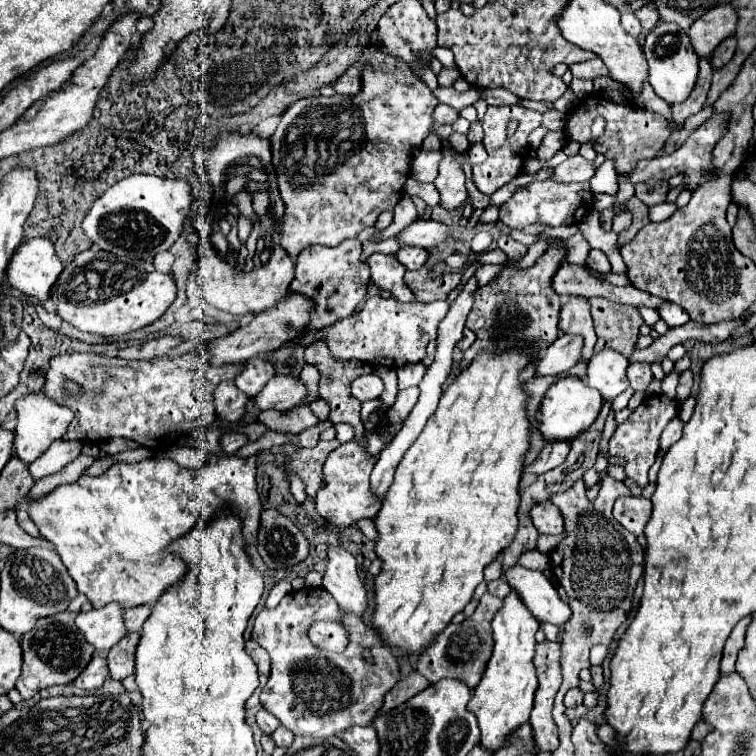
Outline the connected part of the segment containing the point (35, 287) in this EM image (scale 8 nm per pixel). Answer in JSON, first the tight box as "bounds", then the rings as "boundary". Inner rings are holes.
{"bounds":[7,236,65,302],"boundary":[[[41,236],[29,238],[17,246],[13,258],[9,260],[7,282],[25,296],[35,296],[37,300],[47,302],[51,286],[63,266],[65,264],[57,258],[51,240]]]}

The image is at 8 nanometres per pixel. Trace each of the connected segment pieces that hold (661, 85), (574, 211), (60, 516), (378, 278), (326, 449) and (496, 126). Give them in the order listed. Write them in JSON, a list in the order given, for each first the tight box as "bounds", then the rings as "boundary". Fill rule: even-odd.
[{"bounds":[645,24,699,106],"boundary":[[[675,24],[655,26],[647,34],[645,58],[647,58],[647,66],[649,66],[649,84],[653,86],[655,94],[661,100],[665,100],[669,106],[673,106],[677,102],[685,102],[685,98],[689,98],[689,94],[695,86],[697,72],[699,72],[699,66],[697,66],[699,58],[693,54],[687,32],[679,30]]]},{"bounds":[499,180,593,230],"boundary":[[[553,180],[529,182],[517,188],[517,192],[499,208],[499,220],[505,222],[509,228],[517,228],[517,230],[523,230],[533,222],[543,222],[547,226],[579,224],[581,218],[589,212],[591,202],[593,202],[593,194],[587,182],[571,182],[571,184],[559,184]]]},{"bounds":[27,456,261,608],"boundary":[[[207,456],[207,464],[199,470],[187,470],[171,460],[147,458],[137,464],[115,464],[101,476],[81,476],[73,484],[61,484],[49,494],[31,500],[27,506],[29,518],[39,528],[39,534],[55,544],[57,554],[67,566],[81,594],[89,598],[93,608],[119,602],[123,608],[153,604],[157,598],[187,572],[181,558],[165,552],[171,540],[181,538],[193,530],[195,522],[211,518],[217,510],[229,508],[243,520],[243,536],[247,542],[257,538],[261,502],[255,490],[255,462],[257,456]]]},{"bounds":[369,254,415,302],"boundary":[[[371,254],[369,256],[369,268],[371,268],[371,282],[377,284],[383,290],[389,290],[399,302],[413,302],[415,296],[413,292],[405,286],[403,274],[405,266],[397,262],[393,254]]]},{"bounds":[285,440,341,498],"boundary":[[[337,440],[319,441],[315,448],[295,448],[295,446],[285,446],[287,450],[287,472],[297,472],[303,482],[307,484],[307,496],[315,498],[319,486],[321,486],[321,476],[323,476],[323,464],[333,448],[338,448],[341,443]]]},{"bounds":[473,104,541,196],"boundary":[[[519,104],[513,106],[489,106],[485,120],[483,120],[483,130],[485,130],[485,138],[483,138],[483,146],[487,148],[489,158],[483,162],[483,166],[473,166],[473,182],[477,186],[479,192],[491,196],[495,190],[499,190],[503,184],[511,182],[523,168],[525,160],[529,158],[529,146],[527,146],[527,136],[533,128],[537,128],[541,124],[541,112],[537,110],[529,110],[523,108]],[[511,120],[517,120],[519,126],[517,130],[509,136],[507,134],[507,124]]]}]

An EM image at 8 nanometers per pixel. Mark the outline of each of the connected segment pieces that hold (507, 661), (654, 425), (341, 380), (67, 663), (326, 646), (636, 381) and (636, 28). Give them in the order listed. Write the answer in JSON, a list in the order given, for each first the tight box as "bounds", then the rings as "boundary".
[{"bounds":[469,592,539,752],"boundary":[[[511,592],[491,624],[493,624],[495,648],[479,686],[473,690],[469,712],[475,714],[477,718],[481,730],[481,746],[489,752],[497,752],[499,748],[507,746],[509,736],[529,720],[533,708],[533,696],[537,690],[533,648],[539,622],[533,618],[529,610],[525,610],[525,604],[519,600],[519,596]]]},{"bounds":[609,394,679,488],"boundary":[[[651,394],[647,396],[635,410],[633,414],[617,426],[615,434],[609,440],[609,454],[621,456],[627,460],[625,472],[631,480],[635,480],[641,488],[647,486],[647,470],[651,468],[651,464],[657,458],[657,450],[659,450],[659,436],[663,432],[663,428],[677,416],[679,412],[679,402],[669,400],[665,394]]]},{"bounds":[307,340,371,440],"boundary":[[[317,340],[317,342],[313,342],[313,344],[307,346],[307,364],[313,364],[319,370],[319,374],[321,374],[319,396],[325,398],[331,404],[331,416],[329,416],[329,420],[331,422],[349,422],[355,428],[355,440],[361,440],[363,434],[365,434],[365,428],[363,428],[363,422],[361,422],[361,416],[359,416],[361,414],[361,402],[357,398],[353,398],[349,386],[351,386],[351,382],[355,378],[371,372],[371,368],[367,366],[367,362],[357,362],[357,360],[337,362],[329,354],[329,350],[325,346],[325,340]]]},{"bounds":[15,610,95,700],"boundary":[[[65,610],[65,612],[53,614],[49,618],[39,618],[35,622],[35,628],[23,636],[23,640],[21,640],[23,672],[15,684],[15,688],[19,690],[23,700],[33,698],[43,688],[73,682],[85,670],[85,666],[91,662],[95,650],[93,650],[93,646],[89,646],[89,642],[85,642],[81,630],[77,630],[75,616],[77,616],[77,612]]]},{"bounds":[309,622,349,652],"boundary":[[[315,622],[309,628],[309,638],[319,650],[343,652],[349,644],[349,634],[341,622]]]},{"bounds":[627,362,653,392],"boundary":[[[635,362],[635,364],[629,364],[629,368],[627,368],[627,378],[629,378],[633,390],[645,392],[647,386],[649,386],[649,382],[653,380],[653,374],[651,374],[647,362]]]},{"bounds":[621,12,641,36],"boundary":[[[623,12],[621,14],[621,26],[631,36],[637,36],[641,32],[641,24],[639,24],[639,20],[637,20],[637,16],[633,12]]]}]

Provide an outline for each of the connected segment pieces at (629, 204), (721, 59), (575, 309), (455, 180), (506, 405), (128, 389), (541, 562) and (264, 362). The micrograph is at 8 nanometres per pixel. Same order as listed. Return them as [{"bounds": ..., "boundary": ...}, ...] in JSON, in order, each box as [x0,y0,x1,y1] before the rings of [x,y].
[{"bounds":[615,198,649,248],"boundary":[[[631,198],[631,200],[627,200],[625,204],[615,204],[615,214],[619,214],[619,212],[623,212],[623,210],[629,210],[631,214],[633,214],[633,222],[631,222],[631,226],[627,228],[627,230],[623,230],[621,234],[619,234],[619,240],[617,240],[617,246],[621,248],[625,242],[629,242],[645,224],[649,224],[649,208],[639,200],[639,198]]]},{"bounds":[709,36,737,70],"boundary":[[[729,36],[729,38],[725,38],[721,42],[721,46],[717,46],[717,50],[713,50],[713,54],[709,56],[709,60],[711,60],[711,64],[713,64],[715,70],[719,70],[721,66],[725,66],[733,58],[735,46],[737,46],[737,40],[733,36]]]},{"bounds":[559,296,595,362],"boundary":[[[569,296],[563,300],[559,328],[565,334],[583,336],[581,362],[589,362],[593,356],[593,346],[595,346],[595,330],[593,330],[593,320],[589,312],[589,302],[583,296]]]},{"bounds":[435,150,467,210],"boundary":[[[441,150],[441,154],[443,158],[439,166],[439,176],[435,178],[435,186],[441,194],[441,206],[445,210],[455,210],[467,198],[465,174],[451,150]]]},{"bounds":[371,350,531,656],"boundary":[[[517,350],[503,352],[497,356],[491,356],[487,352],[477,354],[477,358],[471,362],[471,366],[467,370],[463,370],[457,376],[457,380],[443,392],[435,414],[427,420],[423,432],[417,436],[417,440],[405,452],[403,460],[397,464],[393,482],[391,482],[385,498],[381,500],[381,510],[377,512],[377,516],[373,520],[375,530],[377,530],[377,540],[375,540],[373,550],[375,550],[377,558],[381,560],[381,572],[375,576],[375,586],[373,586],[375,588],[375,596],[373,596],[375,608],[373,608],[373,616],[371,616],[371,626],[377,630],[377,634],[381,636],[381,642],[385,646],[399,648],[403,652],[403,656],[421,654],[421,650],[425,650],[435,640],[435,636],[441,630],[445,630],[445,626],[451,622],[451,618],[455,614],[463,612],[463,608],[473,598],[477,584],[483,580],[485,566],[495,562],[499,558],[499,552],[503,552],[515,536],[517,508],[519,508],[519,478],[521,478],[521,470],[523,470],[523,456],[529,448],[529,420],[527,420],[527,410],[523,408],[529,394],[519,380],[519,374],[527,364],[531,364],[531,358],[525,352],[517,352]]]},{"bounds":[45,352,239,448],"boundary":[[[199,352],[151,362],[107,358],[101,354],[67,354],[51,360],[45,394],[75,412],[65,440],[99,442],[129,438],[149,448],[151,440],[165,444],[179,434],[213,424],[213,390],[221,380],[233,380],[239,370],[239,364],[215,368]]]},{"bounds":[519,550,549,570],"boundary":[[[529,550],[519,558],[519,564],[525,568],[533,568],[533,570],[545,570],[549,568],[549,556],[541,554],[539,550]]]},{"bounds":[235,358,275,398],"boundary":[[[249,358],[243,364],[243,370],[239,372],[239,376],[235,378],[235,386],[239,390],[243,390],[249,398],[253,398],[253,394],[259,394],[265,384],[275,376],[275,368],[267,358]]]}]

